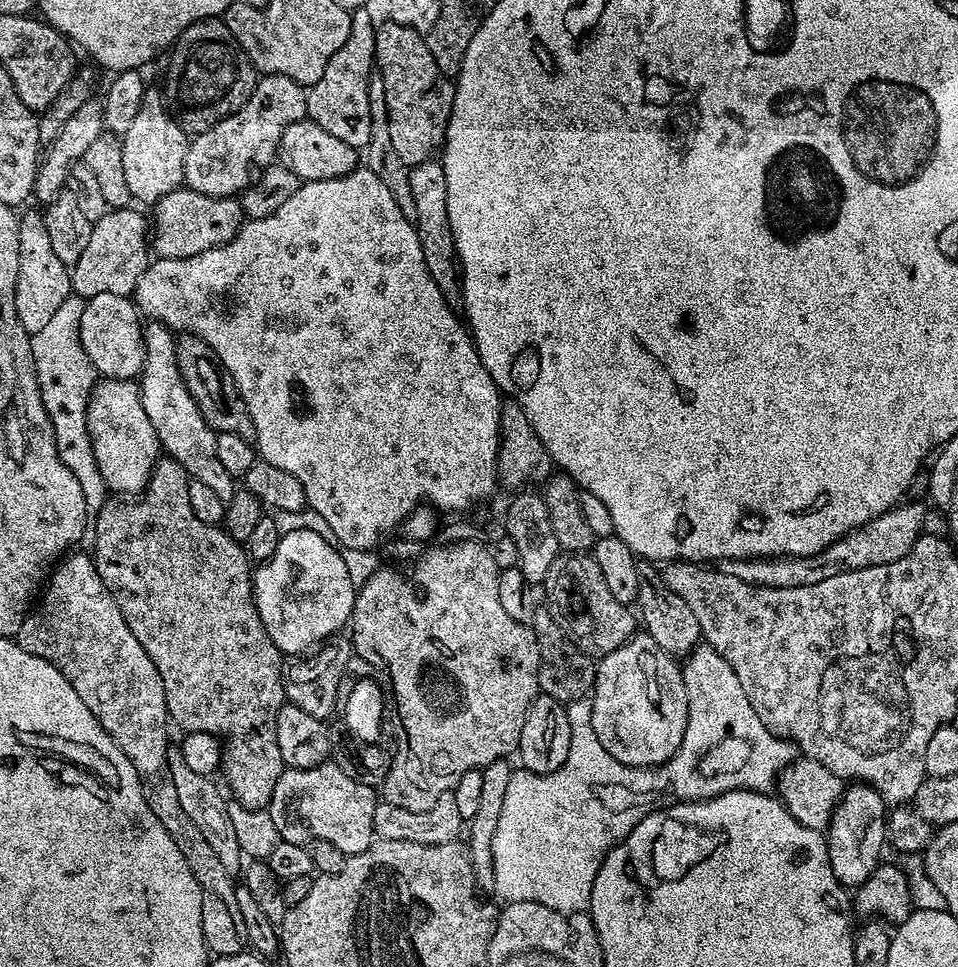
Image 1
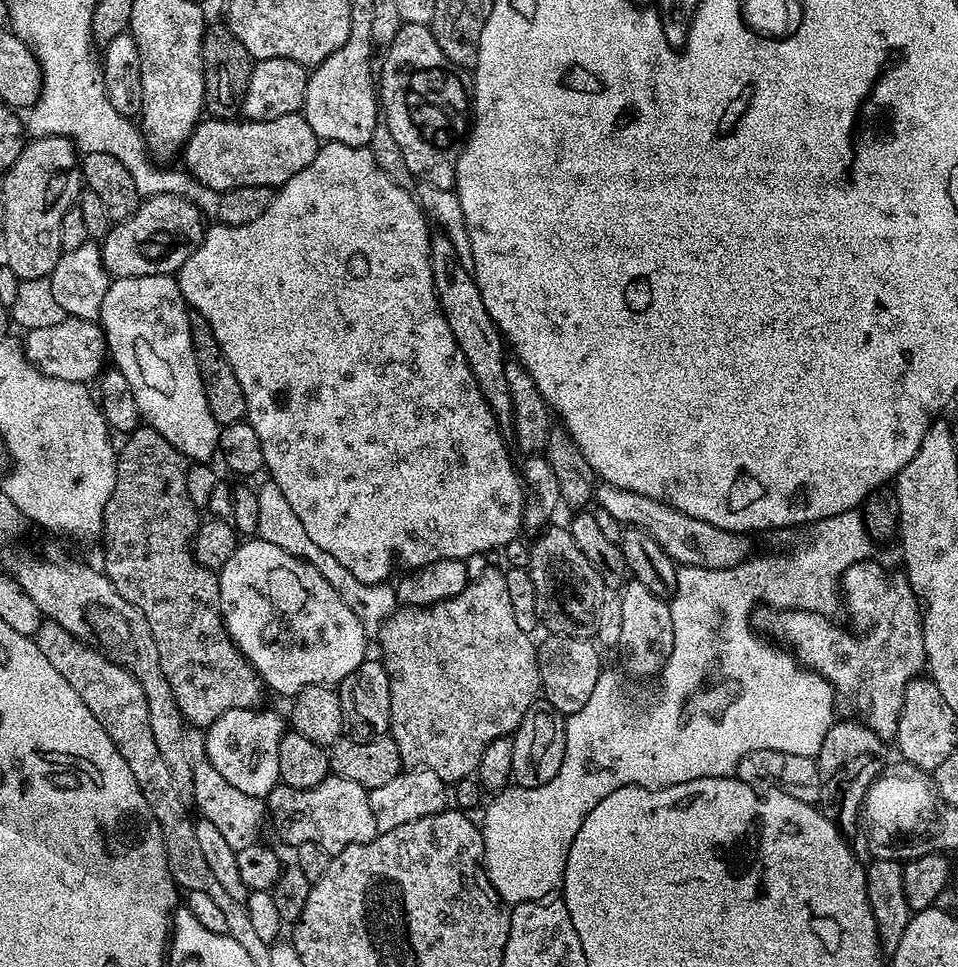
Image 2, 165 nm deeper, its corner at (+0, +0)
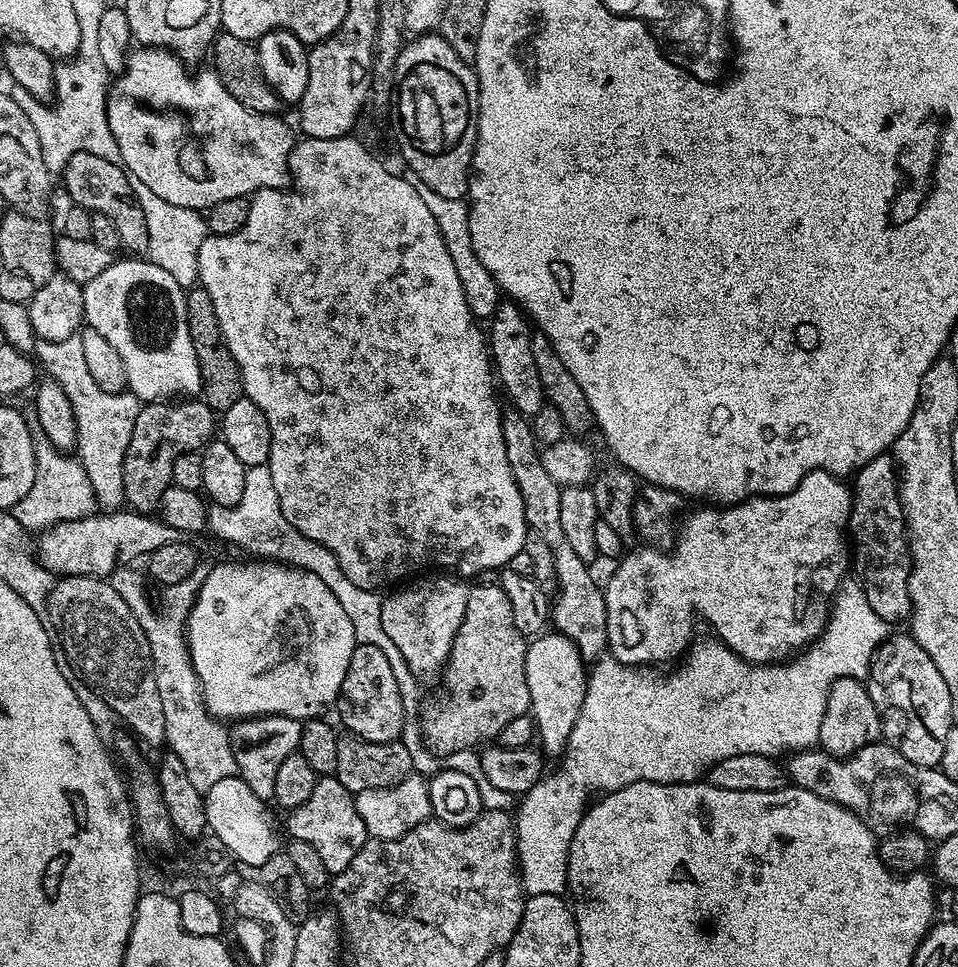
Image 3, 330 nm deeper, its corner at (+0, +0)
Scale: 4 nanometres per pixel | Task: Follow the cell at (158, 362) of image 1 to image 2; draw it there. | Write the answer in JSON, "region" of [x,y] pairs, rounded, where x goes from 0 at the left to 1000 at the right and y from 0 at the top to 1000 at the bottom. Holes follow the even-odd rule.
{"region":[[[183,284],[121,287],[111,300],[102,334],[109,340],[116,375],[132,387],[132,395],[136,395],[136,403],[140,403],[140,416],[144,416],[147,435],[169,449],[169,453],[173,453],[182,465],[192,471],[193,477],[217,478],[222,475],[220,472],[227,471],[232,441],[223,428],[219,428],[219,420],[215,420],[215,403],[207,387],[205,363],[200,357],[197,322]]]}

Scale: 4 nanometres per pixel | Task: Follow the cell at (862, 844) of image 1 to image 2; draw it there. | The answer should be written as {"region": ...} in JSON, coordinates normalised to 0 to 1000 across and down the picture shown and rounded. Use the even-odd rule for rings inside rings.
{"region":[[[881,745],[878,749],[877,746],[870,748],[858,763],[858,771],[850,783],[857,812],[873,811],[873,827],[877,830],[877,837],[874,838],[872,847],[881,858],[895,855],[898,830],[902,827],[904,817],[914,808],[925,790],[924,766],[905,749],[890,745]]]}

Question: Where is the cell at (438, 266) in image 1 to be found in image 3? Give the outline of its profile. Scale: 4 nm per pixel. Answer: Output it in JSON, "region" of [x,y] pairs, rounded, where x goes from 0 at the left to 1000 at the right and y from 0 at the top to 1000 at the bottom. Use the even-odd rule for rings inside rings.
{"region":[[[538,424],[527,425],[524,429],[524,457],[528,457],[528,478],[532,478],[532,490],[537,490],[541,511],[545,511],[545,527],[551,545],[566,556],[566,560],[570,560],[570,565],[574,565],[578,579],[580,616],[578,612],[574,625],[575,648],[594,661],[611,684],[621,685],[632,677],[635,670],[633,623],[627,605],[622,605],[618,597],[619,588],[610,583],[603,573],[599,573],[591,551],[587,549],[585,501],[578,498],[570,482],[566,482],[566,463],[559,458],[552,431]]]}

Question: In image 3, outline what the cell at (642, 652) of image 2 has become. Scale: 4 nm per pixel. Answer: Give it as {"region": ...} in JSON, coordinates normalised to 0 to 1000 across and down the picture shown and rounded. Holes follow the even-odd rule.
{"region":[[[858,485],[850,486],[833,498],[833,503],[819,513],[787,513],[784,517],[759,523],[727,523],[722,531],[714,538],[714,546],[709,547],[700,569],[690,569],[685,565],[672,565],[665,571],[660,571],[644,582],[635,605],[629,605],[630,622],[633,623],[633,647],[635,648],[635,670],[638,677],[644,680],[660,680],[656,678],[701,678],[706,673],[719,669],[722,658],[722,644],[727,641],[727,633],[739,633],[739,645],[744,649],[746,657],[755,662],[766,676],[785,687],[805,687],[818,685],[828,676],[844,669],[864,648],[864,639],[868,632],[871,617],[879,607],[877,599],[881,590],[887,587],[887,563],[883,557],[885,537],[889,531],[889,510],[886,502],[876,492],[867,492]]]}

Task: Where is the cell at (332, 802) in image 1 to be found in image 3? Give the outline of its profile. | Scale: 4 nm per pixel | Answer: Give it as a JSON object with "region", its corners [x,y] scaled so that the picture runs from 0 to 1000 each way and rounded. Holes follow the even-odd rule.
{"region":[[[350,801],[333,804],[324,825],[319,825],[315,834],[304,837],[300,844],[300,863],[306,869],[328,875],[332,887],[336,887],[336,892],[344,904],[361,900],[361,896],[365,896],[365,890],[370,888],[370,883],[374,883],[374,879],[378,879],[380,872],[386,868],[382,850],[378,850],[374,843],[371,822],[361,817],[361,813],[357,813]]]}

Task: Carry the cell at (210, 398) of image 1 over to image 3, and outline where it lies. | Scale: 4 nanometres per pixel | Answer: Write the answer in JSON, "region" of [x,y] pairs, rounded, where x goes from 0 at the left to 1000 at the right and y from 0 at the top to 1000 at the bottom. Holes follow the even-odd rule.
{"region":[[[208,296],[195,299],[192,311],[194,312],[194,337],[198,337],[198,354],[203,354],[203,370],[207,370],[207,383],[209,384],[209,403],[214,418],[218,418],[222,426],[232,428],[248,416],[248,412],[255,408],[255,397],[251,393],[251,380],[248,374],[240,366],[236,354],[232,350],[232,341],[228,337],[228,325],[223,325],[223,312],[219,312],[219,304]]]}

